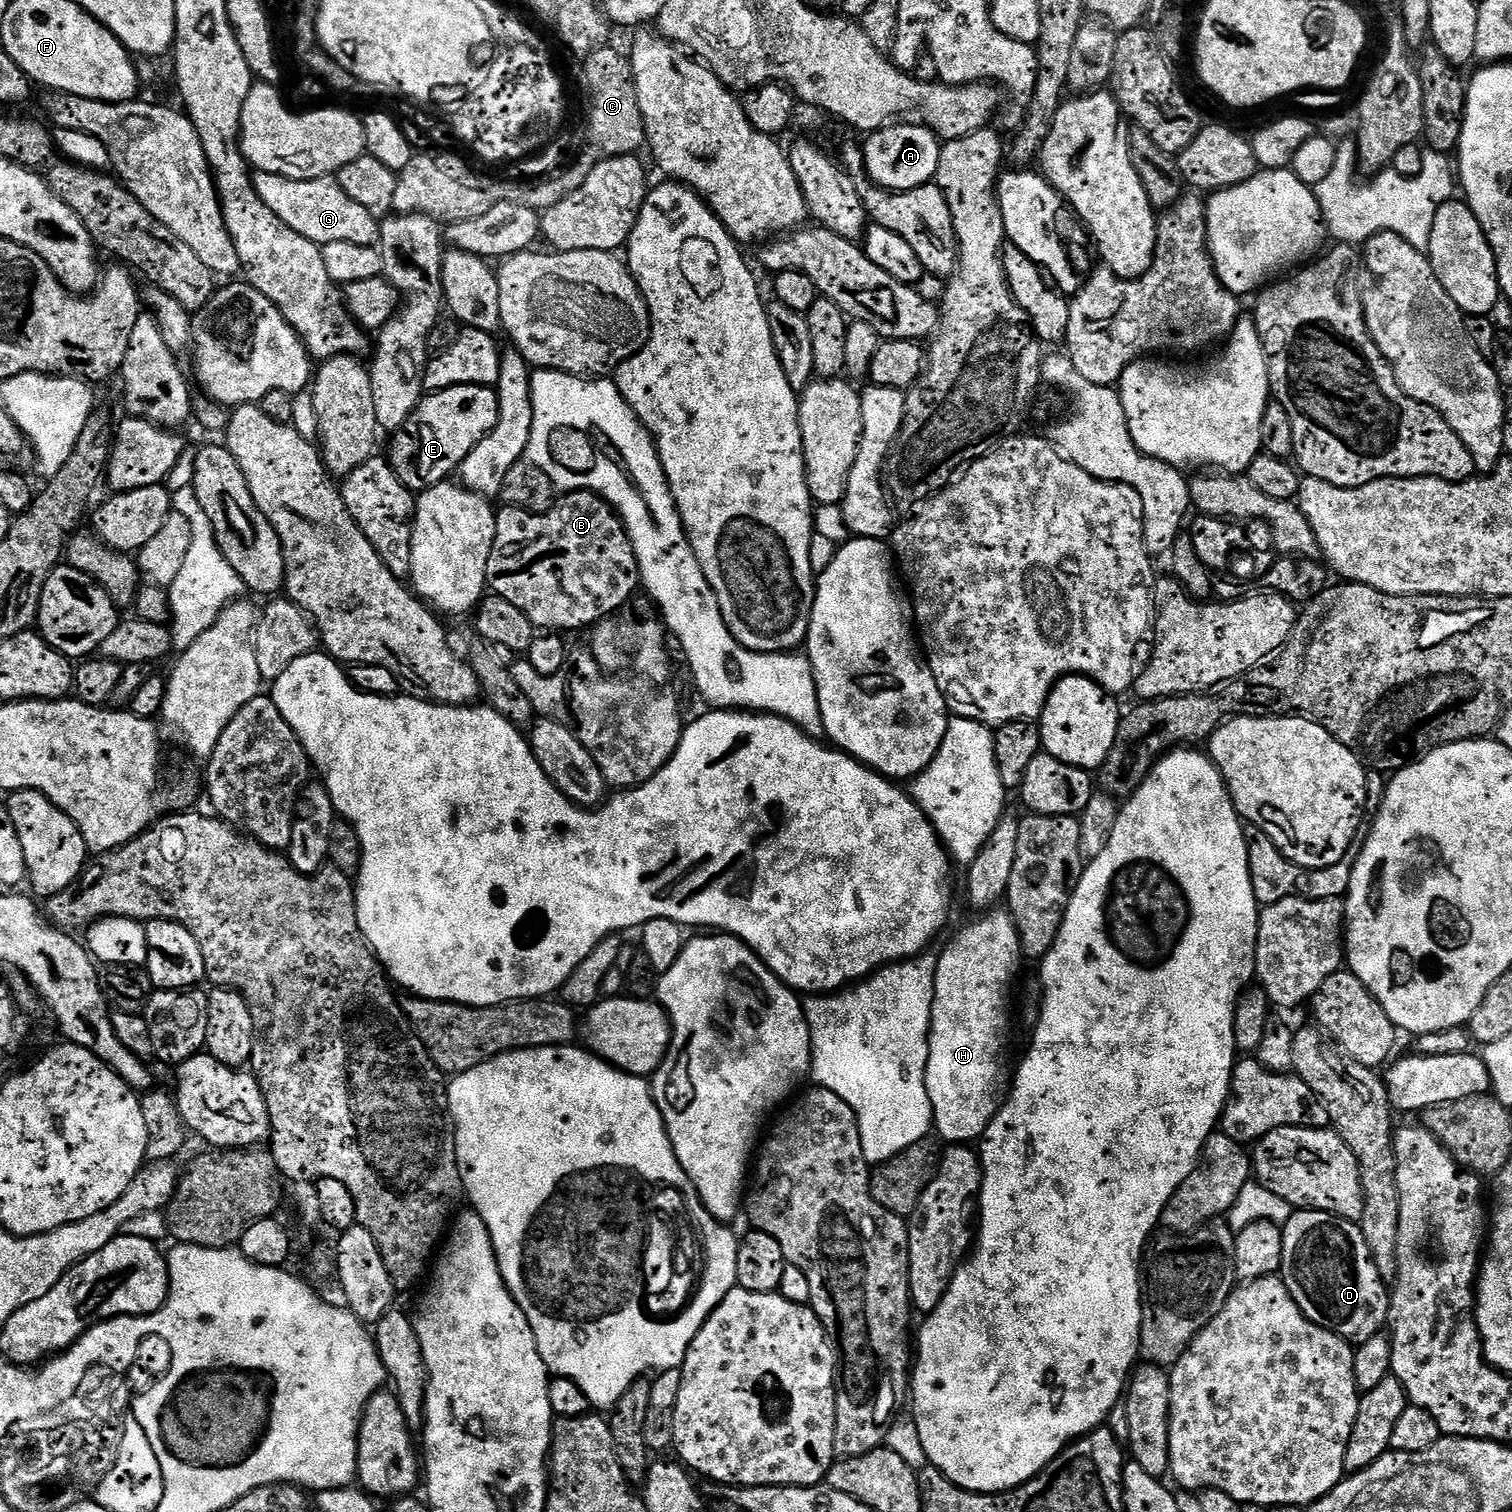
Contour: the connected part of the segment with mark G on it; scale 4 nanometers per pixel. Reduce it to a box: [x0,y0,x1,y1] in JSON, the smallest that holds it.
[254,172,380,248]

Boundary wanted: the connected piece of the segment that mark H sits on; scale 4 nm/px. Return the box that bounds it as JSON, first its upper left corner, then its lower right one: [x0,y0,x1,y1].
[926,910,1022,1146]

